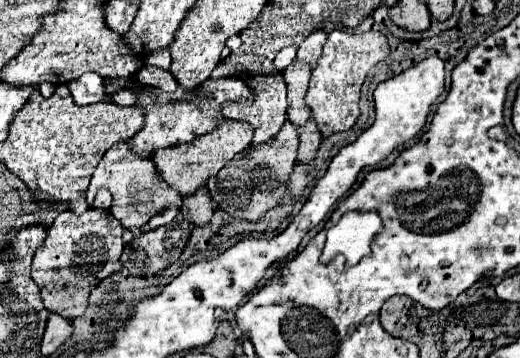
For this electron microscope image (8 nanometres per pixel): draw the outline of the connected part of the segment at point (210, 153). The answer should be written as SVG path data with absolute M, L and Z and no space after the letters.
M224 119L224 123L220 123L220 127L216 131L200 135L192 143L182 143L182 145L176 145L172 149L160 149L160 151L156 151L156 155L152 159L156 163L156 169L164 177L164 181L170 183L170 189L188 197L196 189L206 187L206 181L210 177L218 175L218 171L236 153L244 151L250 145L250 141L252 141L252 125L250 123L236 121L236 119Z

